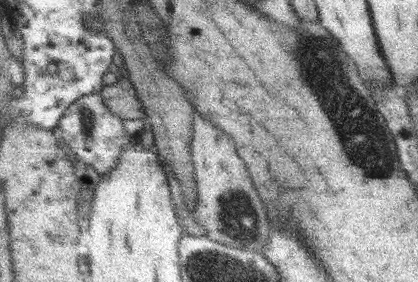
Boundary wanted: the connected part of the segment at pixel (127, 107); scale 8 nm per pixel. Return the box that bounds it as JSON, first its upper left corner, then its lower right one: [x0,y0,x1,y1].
[102,75,147,119]

